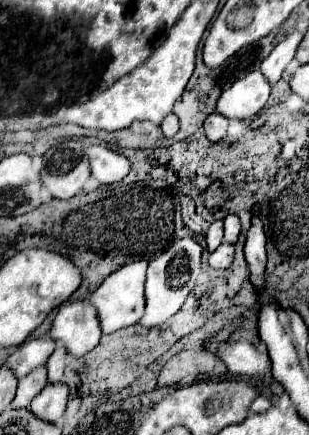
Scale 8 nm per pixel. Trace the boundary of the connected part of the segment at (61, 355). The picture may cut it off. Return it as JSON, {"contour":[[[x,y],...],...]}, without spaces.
{"contour":[[[57,347],[53,355],[47,361],[47,371],[49,371],[49,383],[57,383],[63,379],[63,369],[69,361],[69,353],[63,347]]]}

